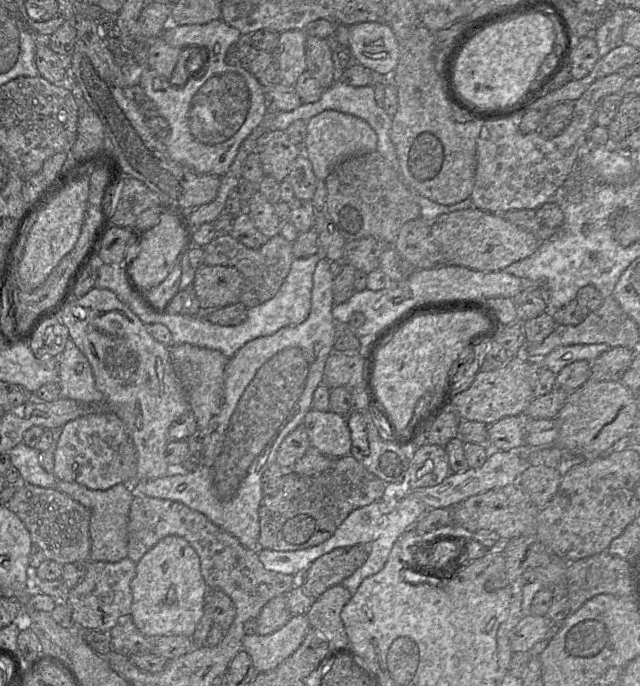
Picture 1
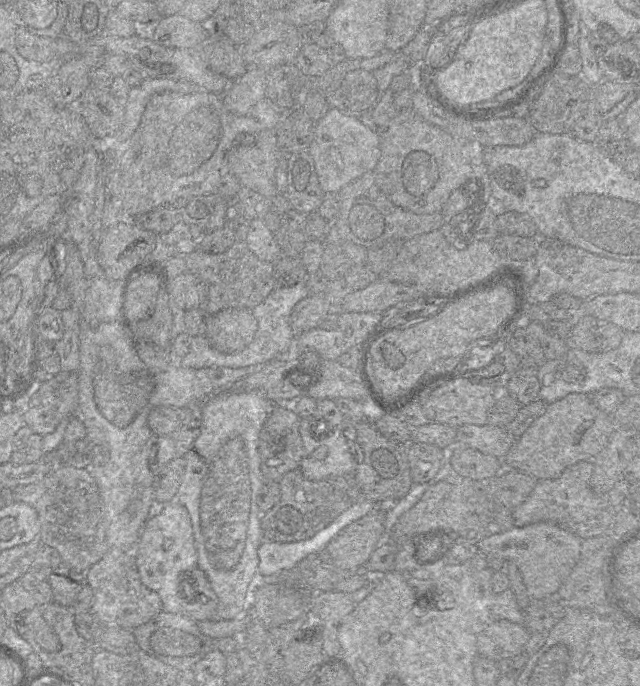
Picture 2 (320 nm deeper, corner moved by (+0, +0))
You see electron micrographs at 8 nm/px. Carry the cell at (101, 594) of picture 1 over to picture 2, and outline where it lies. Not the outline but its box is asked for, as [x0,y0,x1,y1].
[85,548,162,629]

